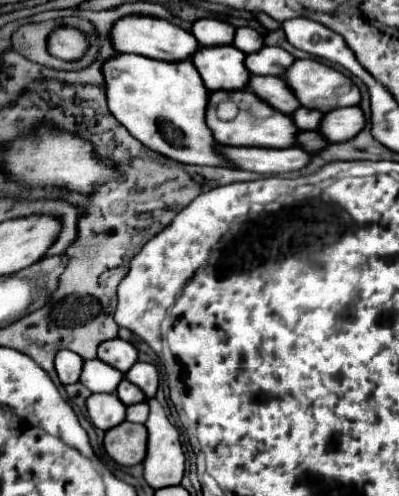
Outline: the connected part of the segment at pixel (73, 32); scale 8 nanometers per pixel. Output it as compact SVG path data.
M61 25L55 27L47 37L49 55L63 61L79 61L87 53L87 49L89 49L89 39L77 27Z

